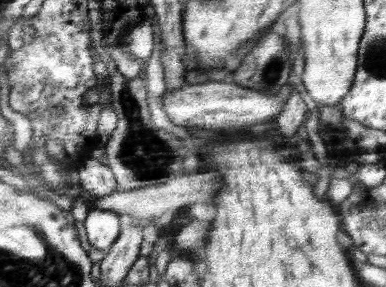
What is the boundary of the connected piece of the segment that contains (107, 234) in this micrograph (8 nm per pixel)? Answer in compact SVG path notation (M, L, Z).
M90 207L84 223L84 230L91 246L107 252L120 232L120 215L110 209Z

